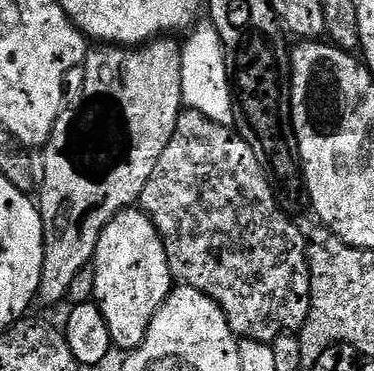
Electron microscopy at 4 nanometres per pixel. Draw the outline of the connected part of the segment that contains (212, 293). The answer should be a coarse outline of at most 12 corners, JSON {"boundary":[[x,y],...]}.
{"boundary":[[180,114],[140,199],[171,275],[267,344],[307,239],[233,129]]}

